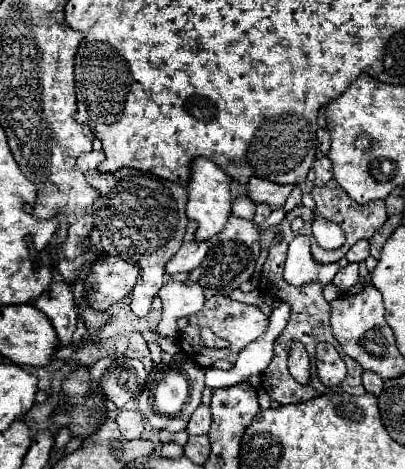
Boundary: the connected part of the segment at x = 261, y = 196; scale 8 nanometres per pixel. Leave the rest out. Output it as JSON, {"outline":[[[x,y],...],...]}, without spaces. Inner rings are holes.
{"outline":[[[251,177],[247,183],[247,197],[253,203],[267,203],[271,209],[275,209],[287,201],[291,189],[291,185],[277,185],[259,177]]]}

